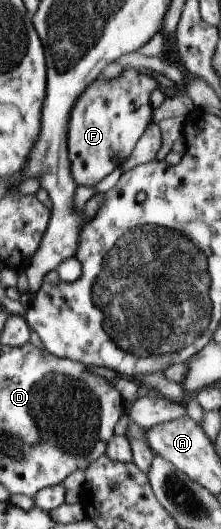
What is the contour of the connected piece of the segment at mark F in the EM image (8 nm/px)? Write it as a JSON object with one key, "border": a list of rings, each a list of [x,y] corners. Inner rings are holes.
{"border":[[[127,68],[113,79],[95,79],[87,89],[79,95],[71,109],[69,127],[67,127],[67,151],[70,161],[71,175],[77,186],[94,186],[109,173],[121,167],[123,157],[131,155],[136,143],[141,139],[147,126],[152,122],[154,108],[149,102],[151,93],[162,88],[160,78],[149,69]]]}

